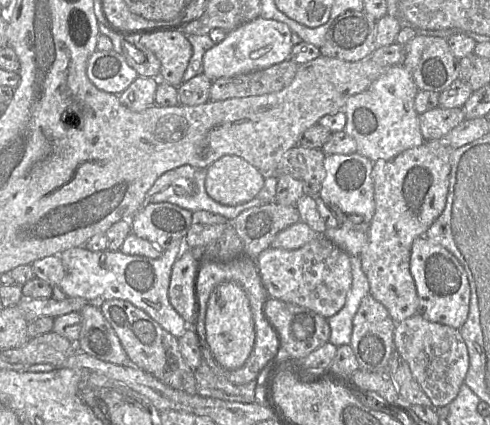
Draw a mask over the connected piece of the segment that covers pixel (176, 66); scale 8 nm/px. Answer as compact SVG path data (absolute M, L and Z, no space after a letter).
M157 32L139 36L139 41L160 60L160 81L174 87L183 84L183 75L193 54L184 32Z

